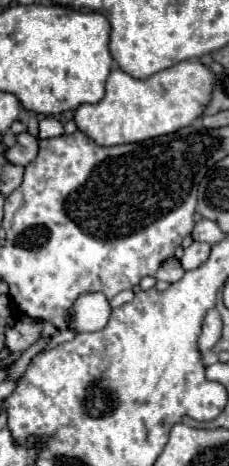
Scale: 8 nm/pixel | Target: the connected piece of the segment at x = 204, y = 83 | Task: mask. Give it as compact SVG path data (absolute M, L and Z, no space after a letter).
M197 60L179 62L145 80L137 80L127 72L115 68L107 80L107 94L99 104L83 104L75 110L77 128L99 146L117 146L129 142L143 142L155 136L171 134L195 122L213 90L213 72Z

